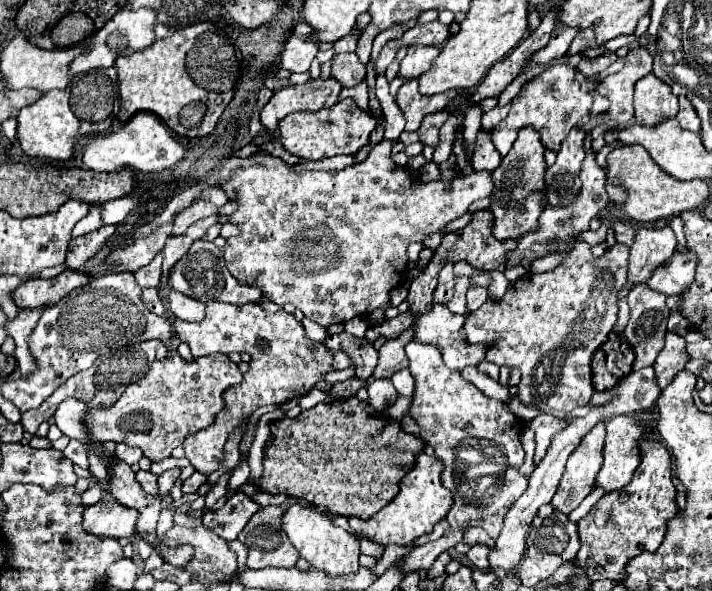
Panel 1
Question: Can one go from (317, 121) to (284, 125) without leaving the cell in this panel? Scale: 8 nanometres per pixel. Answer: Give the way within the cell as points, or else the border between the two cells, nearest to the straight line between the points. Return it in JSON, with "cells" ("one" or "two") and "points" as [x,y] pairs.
{"cells":"one","points":[[315,125]]}

